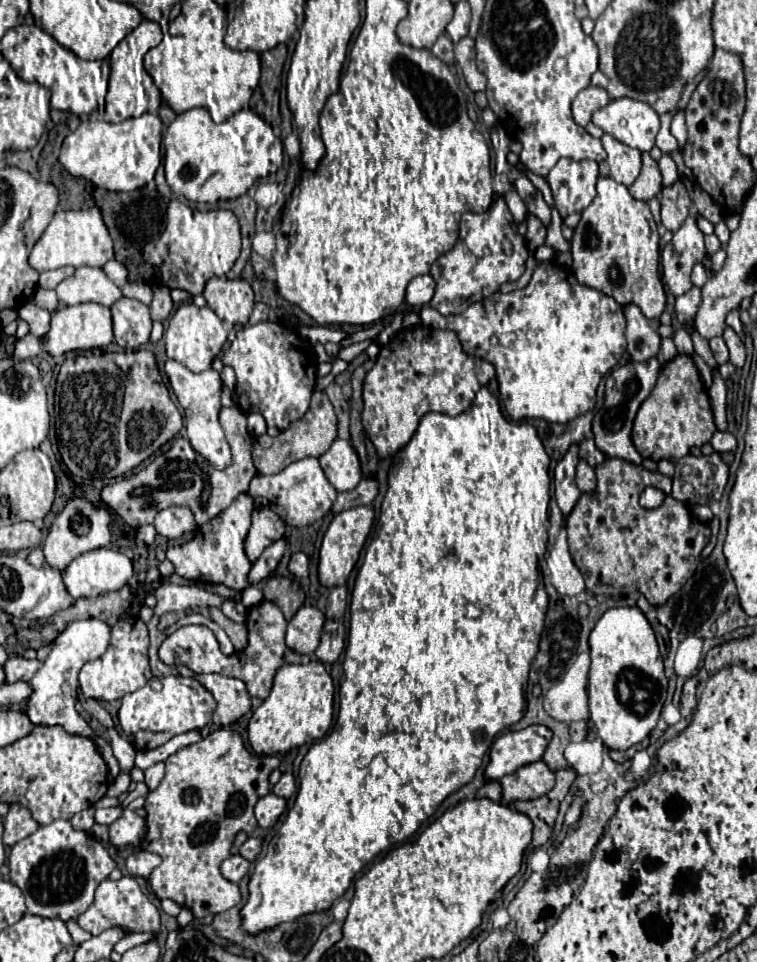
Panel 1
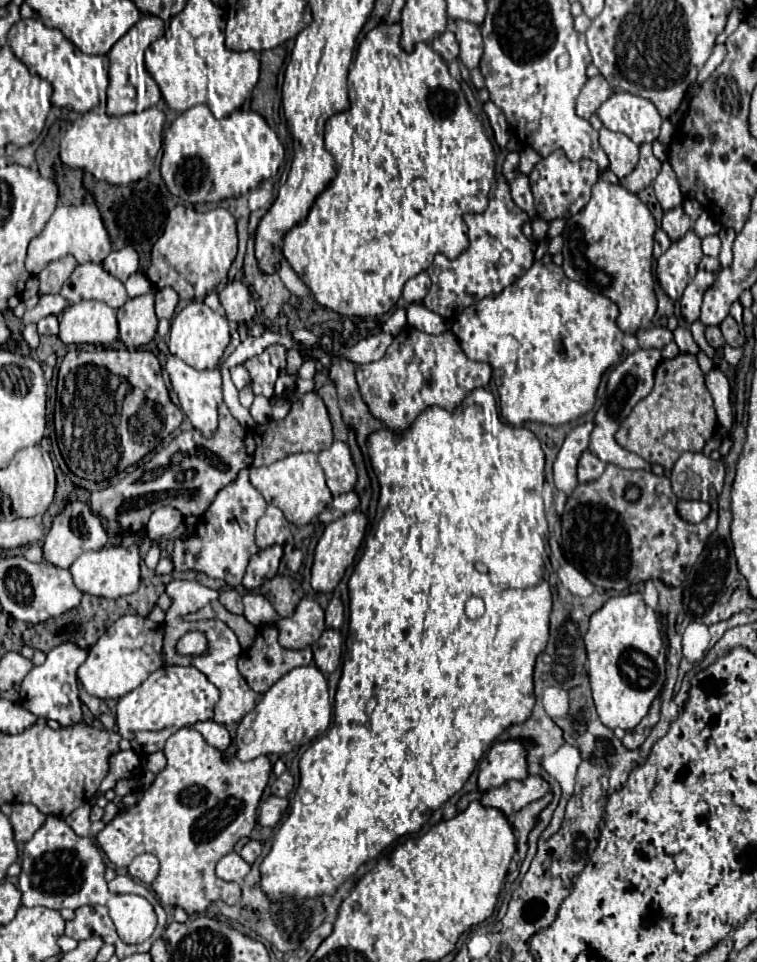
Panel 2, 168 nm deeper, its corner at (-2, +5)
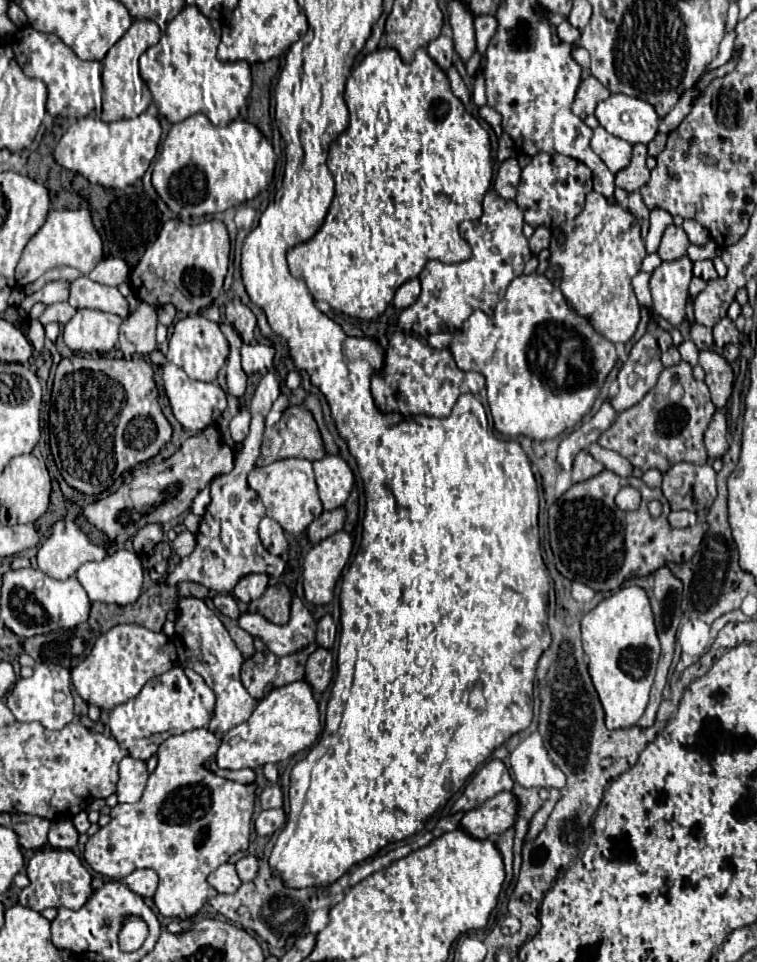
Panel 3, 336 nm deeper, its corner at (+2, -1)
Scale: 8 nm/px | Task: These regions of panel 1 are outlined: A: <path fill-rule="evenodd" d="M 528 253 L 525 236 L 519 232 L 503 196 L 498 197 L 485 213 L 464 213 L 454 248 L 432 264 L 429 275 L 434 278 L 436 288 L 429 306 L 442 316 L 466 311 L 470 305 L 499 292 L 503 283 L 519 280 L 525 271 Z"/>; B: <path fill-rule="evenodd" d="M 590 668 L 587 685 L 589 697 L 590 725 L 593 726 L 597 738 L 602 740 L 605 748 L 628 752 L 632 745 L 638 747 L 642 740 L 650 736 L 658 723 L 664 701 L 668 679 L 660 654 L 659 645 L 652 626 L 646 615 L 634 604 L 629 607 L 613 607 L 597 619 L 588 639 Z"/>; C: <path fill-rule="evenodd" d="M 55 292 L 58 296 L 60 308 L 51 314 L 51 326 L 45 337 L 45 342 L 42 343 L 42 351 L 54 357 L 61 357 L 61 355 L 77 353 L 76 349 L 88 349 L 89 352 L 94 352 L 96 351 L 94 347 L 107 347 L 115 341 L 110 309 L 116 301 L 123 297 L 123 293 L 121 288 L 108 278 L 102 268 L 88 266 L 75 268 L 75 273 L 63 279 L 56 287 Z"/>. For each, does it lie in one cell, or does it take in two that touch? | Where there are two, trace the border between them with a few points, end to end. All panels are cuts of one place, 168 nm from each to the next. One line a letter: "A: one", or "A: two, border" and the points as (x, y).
A: one
B: one
C: two, border (60, 307), (92, 301), (99, 302), (110, 308)

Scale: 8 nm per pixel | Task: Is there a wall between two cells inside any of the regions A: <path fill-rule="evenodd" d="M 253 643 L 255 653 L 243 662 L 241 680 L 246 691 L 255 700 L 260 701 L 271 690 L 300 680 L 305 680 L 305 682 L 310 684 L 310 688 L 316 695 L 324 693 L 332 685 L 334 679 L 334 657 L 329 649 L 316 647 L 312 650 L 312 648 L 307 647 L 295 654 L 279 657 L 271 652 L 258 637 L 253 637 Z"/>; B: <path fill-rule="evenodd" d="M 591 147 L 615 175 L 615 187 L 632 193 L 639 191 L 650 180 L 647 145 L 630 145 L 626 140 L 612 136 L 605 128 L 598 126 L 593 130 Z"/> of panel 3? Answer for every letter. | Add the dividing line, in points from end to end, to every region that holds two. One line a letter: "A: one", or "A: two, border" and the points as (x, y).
A: two, border (312, 650), (304, 665), (305, 679)
B: two, border (633, 145), (629, 162), (615, 175)

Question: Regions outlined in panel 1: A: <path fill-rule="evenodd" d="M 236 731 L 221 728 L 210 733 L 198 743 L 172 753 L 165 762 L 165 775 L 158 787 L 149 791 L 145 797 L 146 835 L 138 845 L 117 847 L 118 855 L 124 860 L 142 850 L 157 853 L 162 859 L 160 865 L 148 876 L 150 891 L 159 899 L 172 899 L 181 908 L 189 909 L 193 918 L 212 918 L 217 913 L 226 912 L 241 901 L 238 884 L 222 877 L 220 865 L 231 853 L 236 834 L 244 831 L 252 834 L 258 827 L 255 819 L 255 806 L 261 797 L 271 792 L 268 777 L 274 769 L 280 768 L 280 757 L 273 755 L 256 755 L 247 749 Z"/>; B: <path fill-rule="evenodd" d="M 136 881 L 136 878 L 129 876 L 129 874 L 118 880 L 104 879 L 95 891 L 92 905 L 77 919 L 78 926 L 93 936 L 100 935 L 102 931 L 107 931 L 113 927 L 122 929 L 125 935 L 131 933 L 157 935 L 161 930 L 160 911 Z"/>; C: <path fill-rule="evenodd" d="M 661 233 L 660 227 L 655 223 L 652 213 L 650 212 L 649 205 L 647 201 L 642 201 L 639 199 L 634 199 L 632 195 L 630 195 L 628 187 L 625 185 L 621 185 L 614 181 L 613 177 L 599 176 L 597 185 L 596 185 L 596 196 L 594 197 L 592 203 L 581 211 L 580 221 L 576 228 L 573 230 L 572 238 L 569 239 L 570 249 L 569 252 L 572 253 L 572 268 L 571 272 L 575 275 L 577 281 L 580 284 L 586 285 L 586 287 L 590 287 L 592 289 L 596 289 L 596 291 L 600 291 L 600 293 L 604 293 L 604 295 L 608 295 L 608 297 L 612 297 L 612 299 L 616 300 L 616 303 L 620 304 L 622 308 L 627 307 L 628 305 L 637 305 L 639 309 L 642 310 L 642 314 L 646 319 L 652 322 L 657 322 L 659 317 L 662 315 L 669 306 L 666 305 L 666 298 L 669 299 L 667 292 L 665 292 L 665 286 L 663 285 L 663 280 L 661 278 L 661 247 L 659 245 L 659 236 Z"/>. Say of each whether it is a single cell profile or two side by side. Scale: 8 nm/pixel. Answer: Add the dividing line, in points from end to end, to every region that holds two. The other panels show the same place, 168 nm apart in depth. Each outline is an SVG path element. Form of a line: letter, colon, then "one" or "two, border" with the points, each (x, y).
A: one
B: one
C: one

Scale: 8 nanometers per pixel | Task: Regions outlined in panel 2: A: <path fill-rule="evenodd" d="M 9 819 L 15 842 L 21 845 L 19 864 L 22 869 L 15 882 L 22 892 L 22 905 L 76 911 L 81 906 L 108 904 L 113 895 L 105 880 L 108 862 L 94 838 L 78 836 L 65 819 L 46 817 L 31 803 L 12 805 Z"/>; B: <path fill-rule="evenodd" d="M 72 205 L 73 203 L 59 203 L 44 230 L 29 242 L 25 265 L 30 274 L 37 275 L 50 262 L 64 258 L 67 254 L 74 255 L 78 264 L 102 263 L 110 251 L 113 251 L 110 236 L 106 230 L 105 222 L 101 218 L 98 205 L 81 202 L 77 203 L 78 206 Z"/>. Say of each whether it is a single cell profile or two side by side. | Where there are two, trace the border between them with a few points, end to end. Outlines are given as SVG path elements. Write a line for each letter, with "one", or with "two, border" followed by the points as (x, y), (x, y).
A: two, border (47, 817), (33, 834), (20, 844)
B: one

